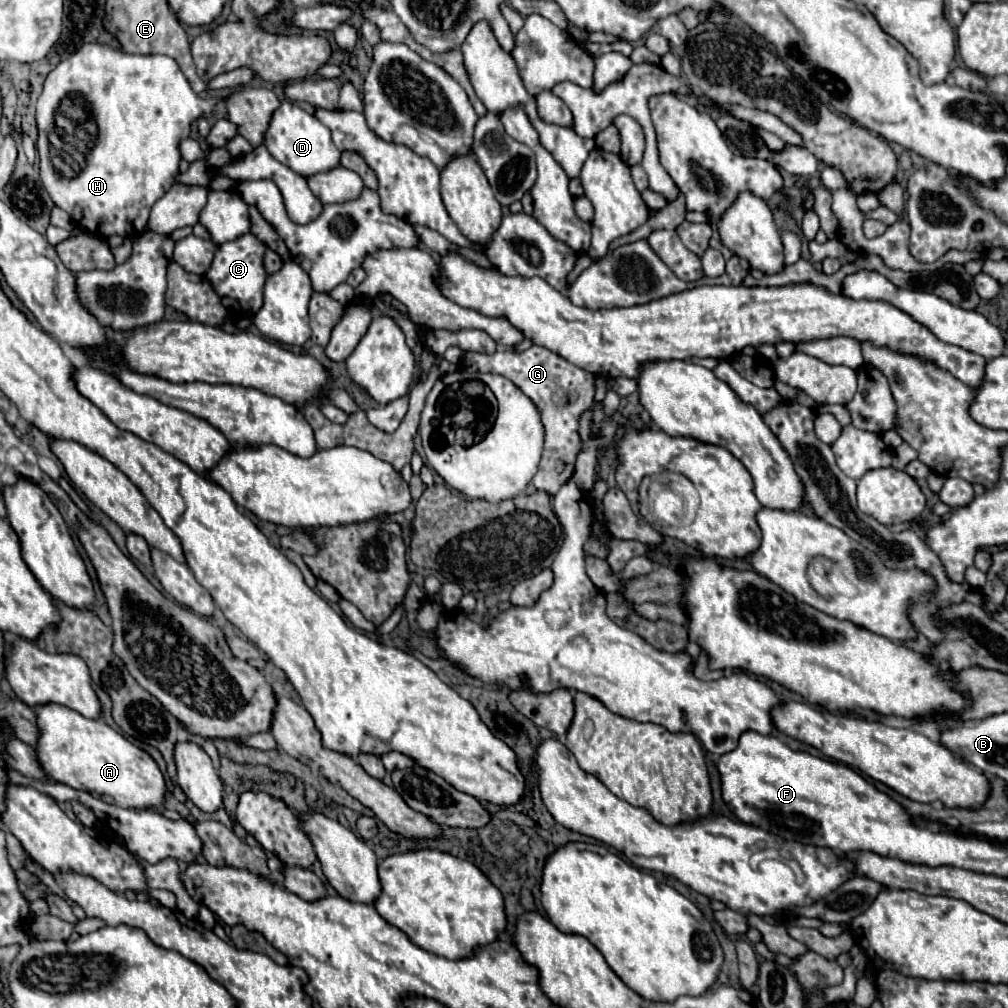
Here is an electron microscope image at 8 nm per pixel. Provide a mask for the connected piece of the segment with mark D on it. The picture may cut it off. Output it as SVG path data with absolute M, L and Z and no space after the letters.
M284 101L280 109L274 111L274 117L270 121L270 129L266 131L264 145L272 153L276 161L290 167L294 173L302 177L312 177L316 173L324 173L330 169L336 169L340 165L340 151L332 143L332 133L326 125L322 125L314 115L300 109L298 105L292 105Z

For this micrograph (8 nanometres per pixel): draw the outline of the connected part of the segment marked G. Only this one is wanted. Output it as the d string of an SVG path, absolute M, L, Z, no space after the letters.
M532 345L526 351L498 349L490 355L468 351L462 357L462 367L470 373L504 375L538 405L542 413L542 423L546 427L546 443L532 485L554 495L574 473L574 463L578 455L578 417L582 409L586 409L586 405L592 405L594 401L594 375L538 345Z

